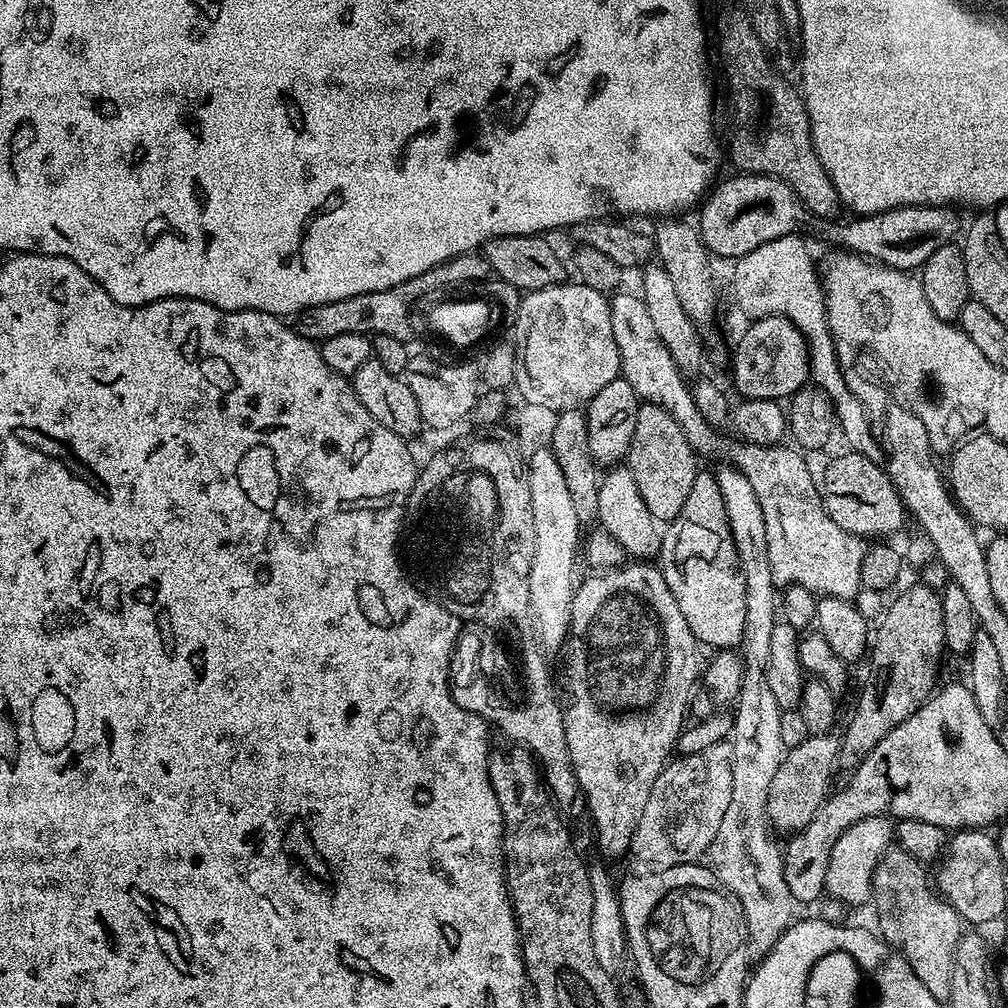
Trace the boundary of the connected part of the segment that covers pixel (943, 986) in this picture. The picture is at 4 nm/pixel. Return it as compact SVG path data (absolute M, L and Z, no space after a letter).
M899 846L888 848L874 869L870 904L876 907L875 927L882 939L902 958L906 958L910 970L918 974L918 982L922 982L934 998L947 1001L954 950L962 935L962 921L930 883L930 872L928 876L927 870L923 863Z

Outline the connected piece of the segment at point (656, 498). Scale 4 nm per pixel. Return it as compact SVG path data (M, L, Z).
M641 403L638 410L638 422L634 426L634 438L630 442L630 450L626 457L626 467L634 474L634 482L638 484L638 490L642 496L642 502L646 504L646 510L658 522L671 522L676 519L676 515L682 510L686 502L686 494L690 494L698 483L696 477L697 453L692 451L692 447L686 442L684 431L680 424L653 404Z

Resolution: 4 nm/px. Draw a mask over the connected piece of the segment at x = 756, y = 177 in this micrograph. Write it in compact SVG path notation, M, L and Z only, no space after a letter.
M759 174L732 175L736 176L721 179L698 208L700 241L713 257L739 258L750 254L750 250L758 250L758 246L766 242L774 242L774 238L799 233L804 203L785 180Z

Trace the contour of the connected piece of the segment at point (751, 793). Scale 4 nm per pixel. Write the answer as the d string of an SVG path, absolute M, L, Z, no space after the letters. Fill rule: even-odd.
M720 466L714 476L714 482L718 486L718 490L722 494L722 502L726 506L726 518L728 519L728 525L732 531L732 541L736 547L736 560L740 564L740 573L744 579L744 585L746 586L746 622L744 623L744 633L740 639L738 645L738 655L744 666L744 677L740 683L740 692L736 695L734 701L734 709L736 708L736 713L732 716L732 728L727 729L726 732L726 743L728 745L728 753L730 754L730 802L726 805L726 814L722 814L722 822L718 825L718 834L714 834L714 842L710 842L706 853L706 864L707 867L712 869L712 873L718 878L718 882L723 886L723 888L728 889L731 892L732 897L736 899L737 904L740 906L740 914L744 917L744 931L746 933L746 952L749 957L756 956L755 958L763 958L768 951L772 949L772 945L776 944L781 933L787 930L789 924L793 923L797 919L798 905L796 899L790 894L790 888L786 886L786 880L784 878L784 854L781 845L775 844L772 841L773 833L770 831L769 825L767 824L766 817L764 814L765 798L768 796L768 790L770 786L770 778L774 778L775 771L778 770L778 766L782 762L784 753L786 751L784 743L782 742L782 733L780 732L780 714L782 709L778 706L778 702L774 699L774 694L770 691L770 686L766 683L766 678L764 677L764 663L766 662L766 654L770 650L770 634L774 634L774 626L778 622L778 588L777 585L772 583L772 575L770 574L770 566L768 562L768 557L765 556L764 551L766 550L766 528L762 522L762 512L758 506L758 502L754 498L754 494L750 490L750 486L745 482L744 477L736 471L735 468L731 466Z

